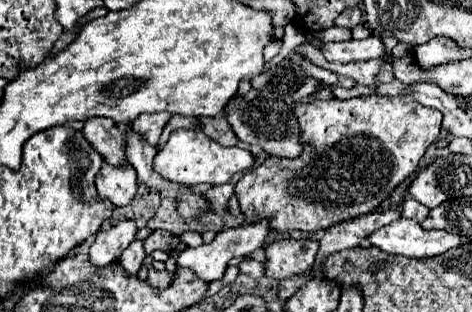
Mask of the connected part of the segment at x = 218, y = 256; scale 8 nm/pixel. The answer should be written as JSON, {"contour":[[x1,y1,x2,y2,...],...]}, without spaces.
{"contour":[[257,221,253,225,241,225,237,229,225,229,221,233,215,235,215,239,211,243,205,243,201,247,185,247,177,259,177,269,179,267,189,267,201,281,205,283,213,283,213,281,219,281,223,279,227,267,229,267,229,261,233,257,247,257,249,253,253,253,255,249,259,249,263,245,267,237,267,221]]}

